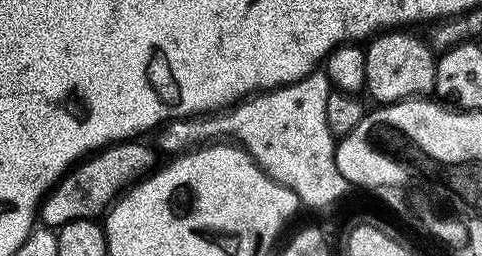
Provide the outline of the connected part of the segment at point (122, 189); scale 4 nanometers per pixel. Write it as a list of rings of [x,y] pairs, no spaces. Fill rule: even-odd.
[[[142,140],[125,141],[121,145],[94,154],[80,161],[71,172],[66,173],[59,184],[47,194],[41,210],[41,221],[46,228],[60,231],[67,224],[78,220],[94,221],[106,218],[110,208],[134,185],[150,177],[161,165],[161,154],[154,144],[142,145]]]

